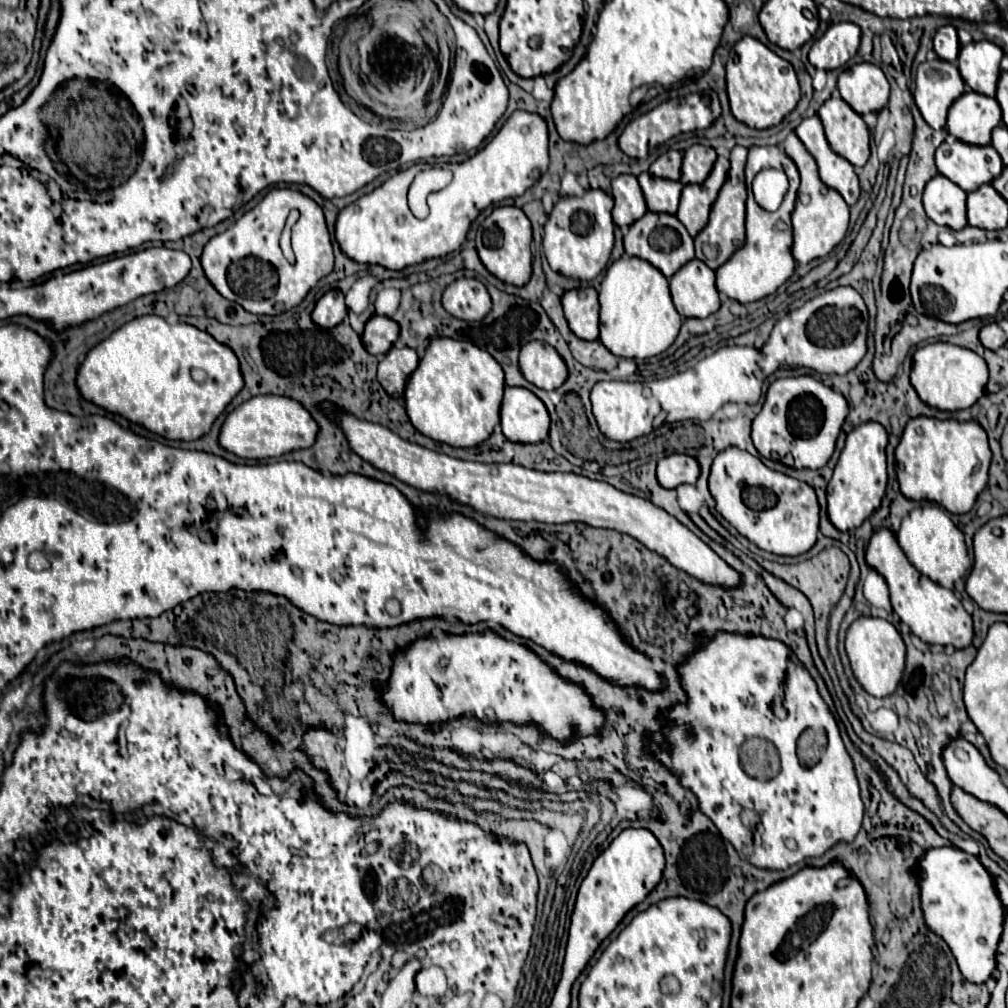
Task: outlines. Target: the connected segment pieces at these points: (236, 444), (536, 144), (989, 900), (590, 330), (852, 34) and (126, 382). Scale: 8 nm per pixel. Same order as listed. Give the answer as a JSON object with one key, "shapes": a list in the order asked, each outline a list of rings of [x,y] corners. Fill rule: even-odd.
{"shapes":[[[[259,395],[245,401],[227,415],[217,441],[223,449],[241,459],[267,459],[279,457],[295,449],[311,447],[315,443],[315,435],[317,423],[311,419],[309,411],[305,411],[297,401],[289,397]]],[[[517,109],[481,151],[463,163],[451,163],[453,181],[429,195],[427,203],[431,211],[425,219],[415,219],[407,207],[407,189],[417,171],[417,167],[409,167],[359,197],[353,205],[341,209],[335,223],[335,239],[349,259],[393,271],[443,257],[459,249],[471,221],[485,207],[523,195],[547,171],[547,165],[547,123],[537,113]]],[[[957,847],[927,851],[919,861],[915,875],[921,885],[921,905],[927,927],[949,943],[967,981],[989,981],[997,973],[997,945],[1005,925],[1005,907],[999,899],[995,877],[975,855]]],[[[593,287],[569,289],[561,297],[569,329],[581,339],[599,339],[599,301]]],[[[843,21],[833,23],[823,37],[819,37],[809,51],[809,63],[817,69],[837,69],[843,67],[851,57],[855,57],[861,41],[861,29],[855,23]]],[[[159,315],[137,317],[113,331],[109,339],[101,341],[87,353],[77,371],[77,389],[81,389],[81,397],[85,397],[85,401],[91,401],[109,413],[121,415],[131,423],[143,425],[145,429],[173,441],[191,441],[203,437],[211,429],[217,415],[241,391],[241,387],[243,377],[239,371],[239,361],[227,345],[217,343],[209,333],[199,331],[193,325],[169,325]],[[195,367],[207,373],[203,383],[197,383],[191,377],[191,369]]]]}

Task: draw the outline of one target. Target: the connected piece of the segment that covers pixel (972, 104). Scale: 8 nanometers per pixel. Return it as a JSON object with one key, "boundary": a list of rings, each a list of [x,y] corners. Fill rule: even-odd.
{"boundary":[[[963,93],[949,109],[947,131],[969,145],[989,145],[991,131],[1001,123],[1001,109],[993,97]]]}

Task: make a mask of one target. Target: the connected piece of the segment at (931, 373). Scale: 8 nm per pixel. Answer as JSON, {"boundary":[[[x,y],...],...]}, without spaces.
{"boundary":[[[939,341],[917,349],[913,355],[911,385],[923,403],[939,411],[961,411],[973,407],[985,395],[987,381],[989,369],[985,369],[985,361],[981,361],[981,357],[977,357],[971,349]]]}

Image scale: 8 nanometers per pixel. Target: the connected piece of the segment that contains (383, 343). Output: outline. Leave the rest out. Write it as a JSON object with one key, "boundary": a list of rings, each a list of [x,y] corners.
{"boundary":[[[373,315],[367,321],[365,331],[361,335],[365,349],[377,357],[385,355],[391,349],[391,345],[397,341],[397,337],[399,337],[399,325],[389,317],[381,315]]]}

